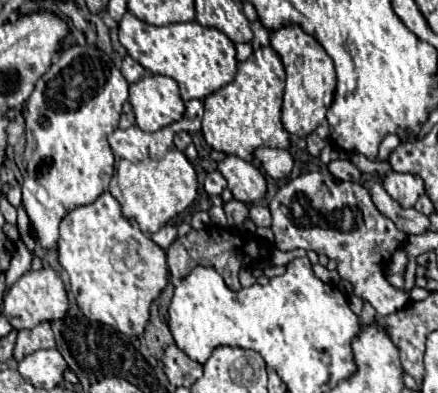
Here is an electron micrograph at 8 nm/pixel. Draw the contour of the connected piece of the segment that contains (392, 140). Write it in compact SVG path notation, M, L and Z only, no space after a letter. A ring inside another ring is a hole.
M396 134L387 135L380 144L378 156L376 160L387 160L389 155L401 143L400 138Z

